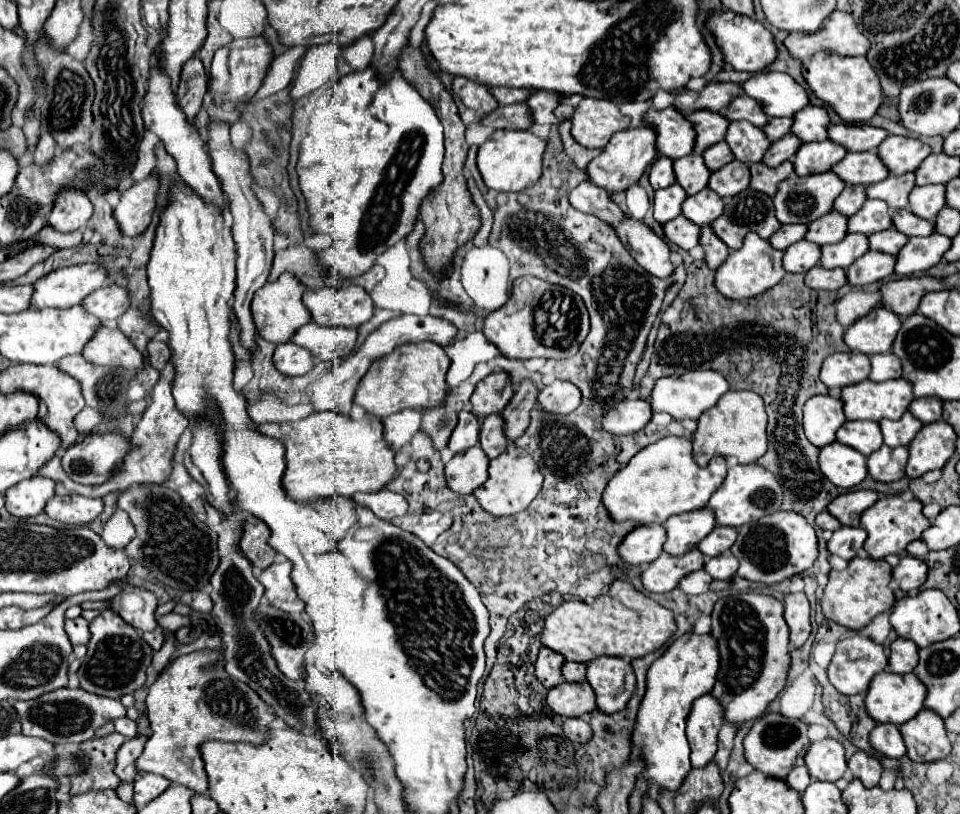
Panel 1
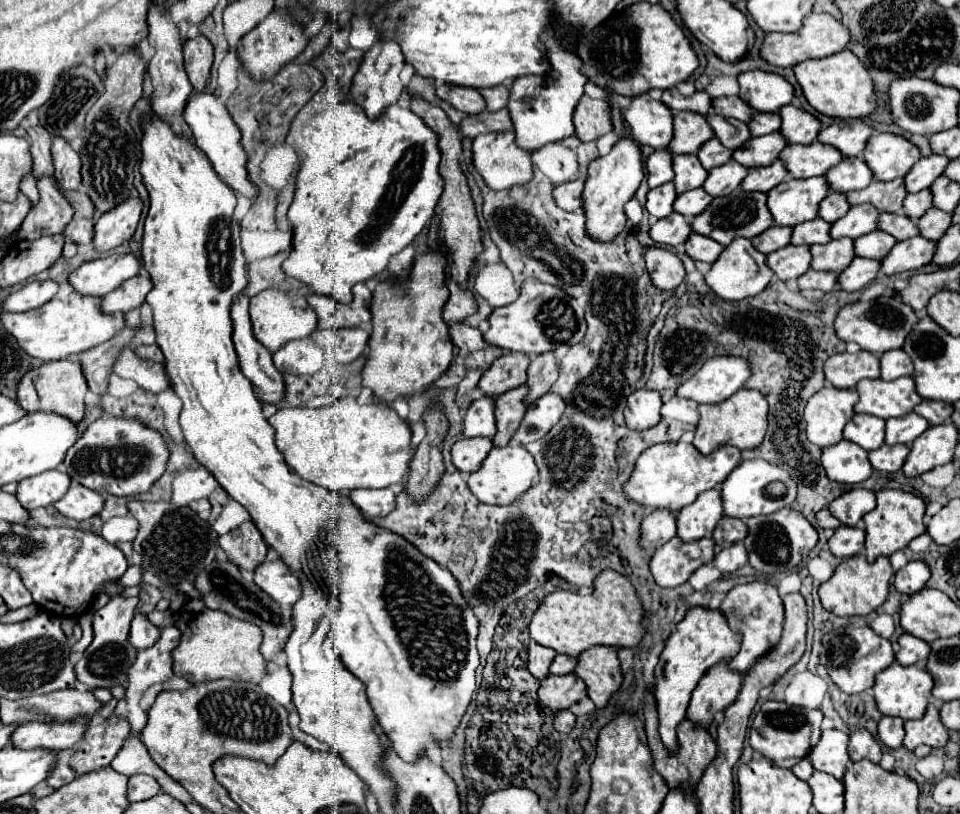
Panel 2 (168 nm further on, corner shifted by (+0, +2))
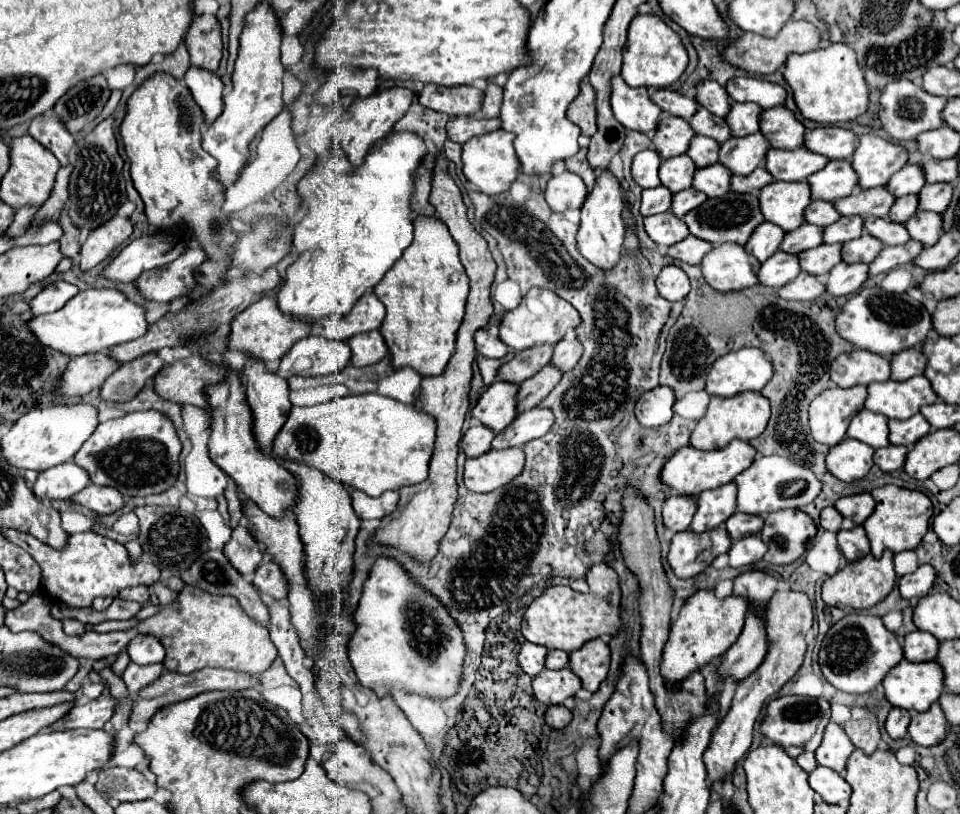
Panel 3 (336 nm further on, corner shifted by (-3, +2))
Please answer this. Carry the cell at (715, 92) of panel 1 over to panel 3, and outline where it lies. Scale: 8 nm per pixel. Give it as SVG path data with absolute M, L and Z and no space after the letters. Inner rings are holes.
M658 89L652 95L652 101L666 113L670 115L678 115L682 119L690 119L696 111L698 111L698 101L694 97L686 97L678 91L670 91L670 89Z

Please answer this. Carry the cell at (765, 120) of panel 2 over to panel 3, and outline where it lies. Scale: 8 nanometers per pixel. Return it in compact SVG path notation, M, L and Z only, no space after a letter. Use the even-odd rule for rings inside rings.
M732 103L732 111L726 121L734 137L746 137L760 131L762 109L756 103Z

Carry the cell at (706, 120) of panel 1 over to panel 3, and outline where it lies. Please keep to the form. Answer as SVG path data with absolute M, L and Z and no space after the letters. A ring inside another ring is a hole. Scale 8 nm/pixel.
M664 113L660 119L660 127L652 137L652 143L656 145L656 151L660 153L662 159L670 159L686 153L694 135L696 133L692 131L686 119Z

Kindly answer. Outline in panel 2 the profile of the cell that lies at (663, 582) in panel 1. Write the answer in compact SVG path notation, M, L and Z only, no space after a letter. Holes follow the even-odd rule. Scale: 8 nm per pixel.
M673 537L653 553L651 573L661 587L679 587L687 583L691 573L715 557L713 537L705 537L693 543L681 543Z

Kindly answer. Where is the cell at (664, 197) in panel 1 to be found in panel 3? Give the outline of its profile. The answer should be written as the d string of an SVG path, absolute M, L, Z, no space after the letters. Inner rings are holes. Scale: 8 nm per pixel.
M664 185L654 187L654 189L644 189L642 191L642 207L640 207L640 213L644 217L664 213L664 211L670 209L670 201L672 201L672 193Z

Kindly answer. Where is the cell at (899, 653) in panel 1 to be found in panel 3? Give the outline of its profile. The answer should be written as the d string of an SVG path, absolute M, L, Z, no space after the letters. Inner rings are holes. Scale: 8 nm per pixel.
M914 631L904 637L904 659L908 661L932 661L936 659L938 651L938 641L934 635L926 631Z

